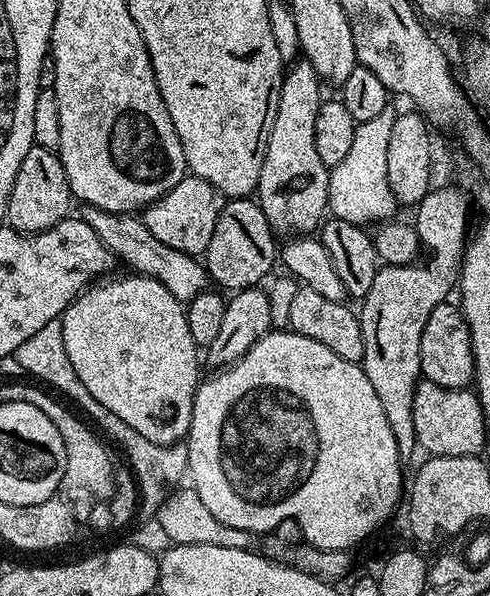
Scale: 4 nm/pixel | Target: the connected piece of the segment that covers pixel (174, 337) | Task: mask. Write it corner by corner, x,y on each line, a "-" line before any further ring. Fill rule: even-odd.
129,276
133,277
94,283
65,308
59,318
63,327
63,347
67,347
67,359
71,359
75,375
79,375
79,383
83,383
111,415
123,419
127,427
139,431
139,435
151,439
151,443
175,445
188,434
191,423
193,397
199,384
199,346
191,339
183,302
175,299
175,295
154,277

